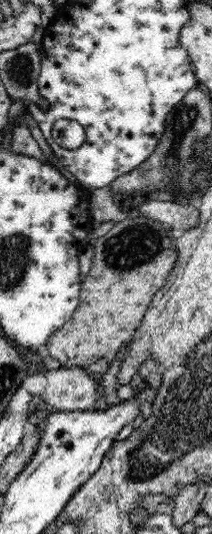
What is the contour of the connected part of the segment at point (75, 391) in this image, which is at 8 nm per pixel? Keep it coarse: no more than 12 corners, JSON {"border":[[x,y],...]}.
{"border":[[80,367],[49,370],[49,411],[91,410],[103,386]]}

